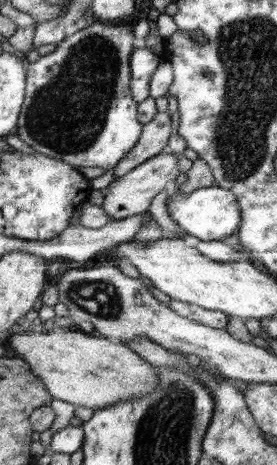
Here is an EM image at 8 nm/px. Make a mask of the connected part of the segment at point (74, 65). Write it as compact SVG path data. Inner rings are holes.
M90 18L87 28L65 37L55 52L30 63L27 102L20 116L18 137L35 151L76 167L110 170L122 162L134 150L142 130L142 122L138 120L139 103L130 90L129 59L134 51L133 38L126 24L114 25Z

